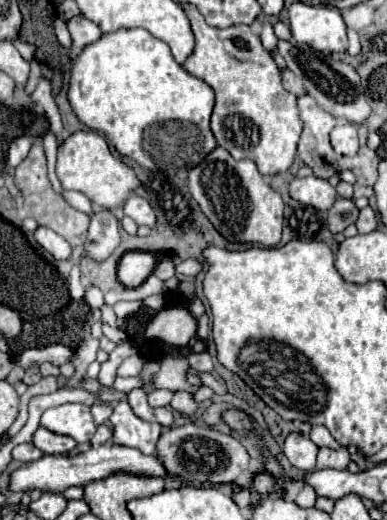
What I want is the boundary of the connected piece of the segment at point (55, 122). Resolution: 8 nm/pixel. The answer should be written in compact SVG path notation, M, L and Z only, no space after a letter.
M42 79L36 87L36 91L32 93L32 99L34 103L42 105L48 121L50 121L50 131L54 133L58 145L62 145L62 141L66 139L66 133L64 133L64 127L62 127L62 121L60 121L60 113L58 113L58 107L54 103L54 97L52 97L52 91L50 91L50 83L46 79Z

